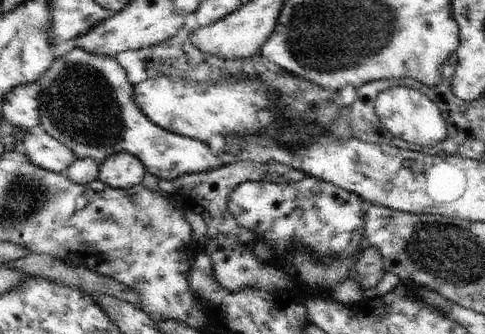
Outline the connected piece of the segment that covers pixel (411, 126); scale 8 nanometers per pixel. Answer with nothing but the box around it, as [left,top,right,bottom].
[375,87,447,147]

